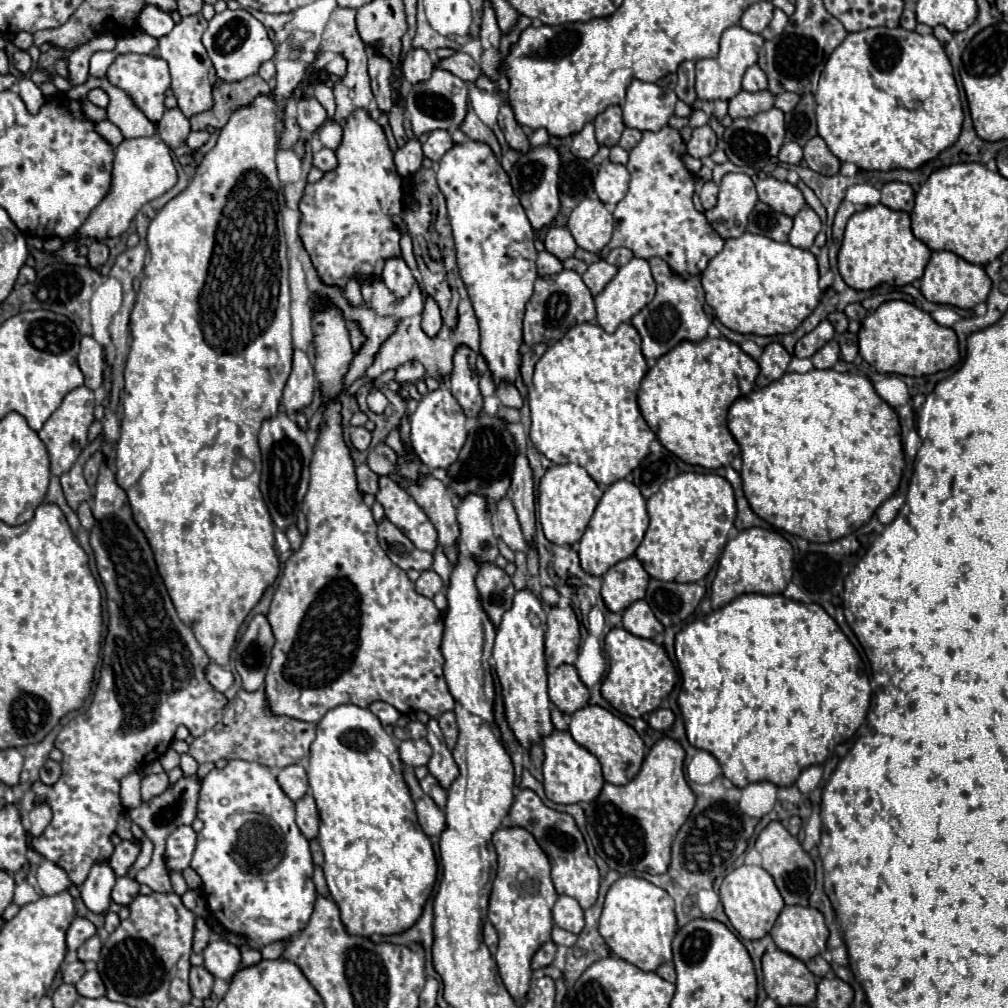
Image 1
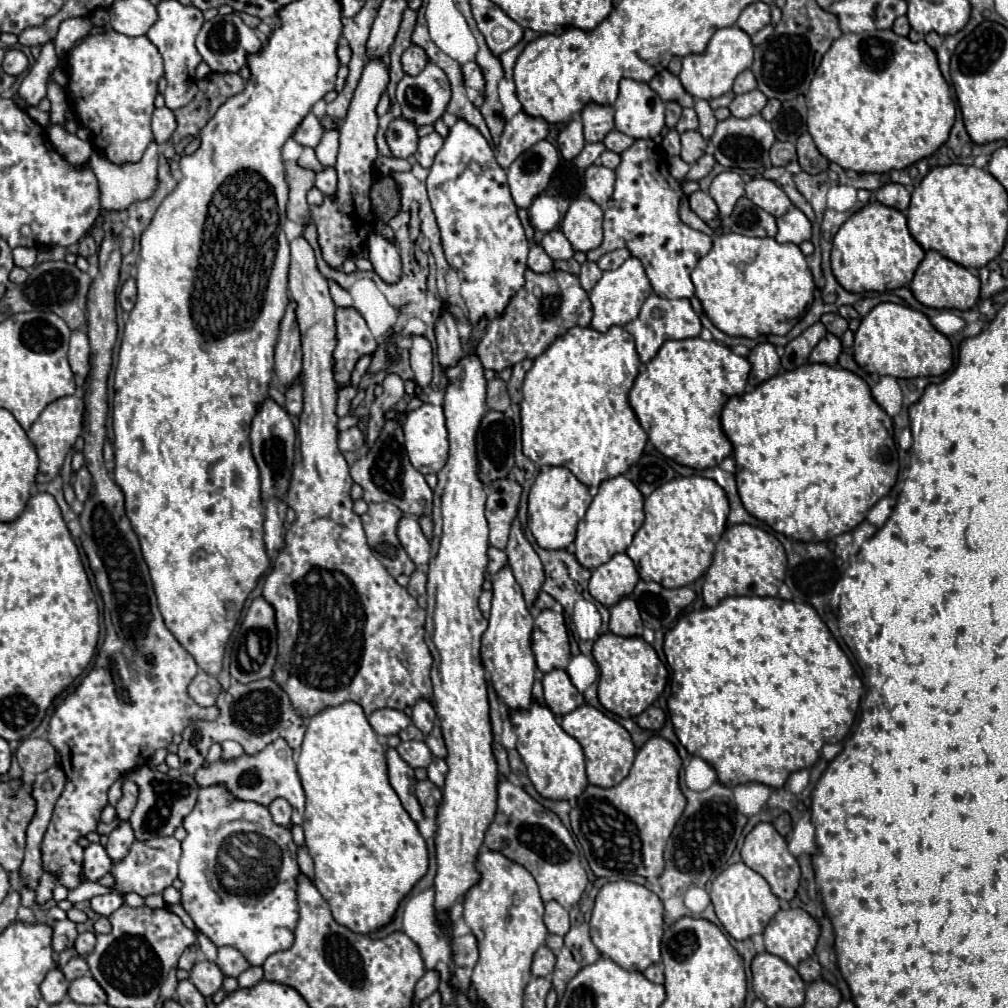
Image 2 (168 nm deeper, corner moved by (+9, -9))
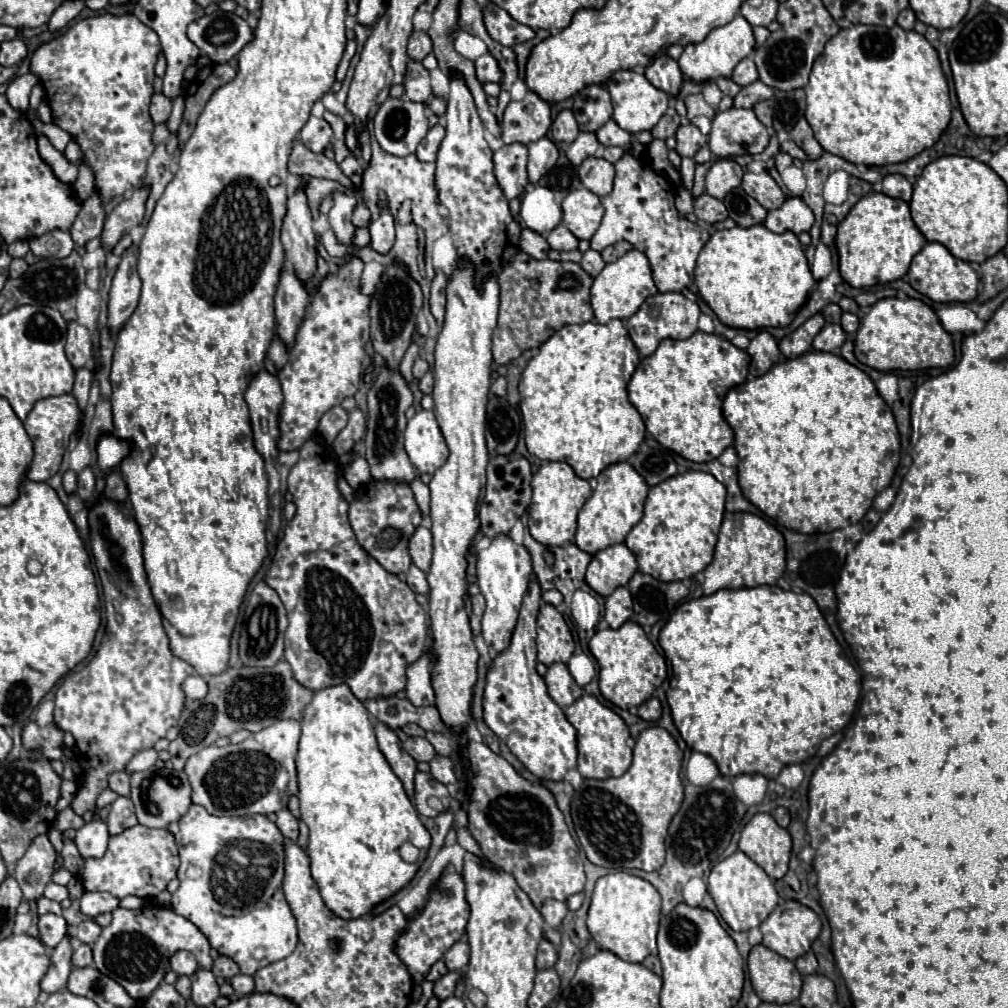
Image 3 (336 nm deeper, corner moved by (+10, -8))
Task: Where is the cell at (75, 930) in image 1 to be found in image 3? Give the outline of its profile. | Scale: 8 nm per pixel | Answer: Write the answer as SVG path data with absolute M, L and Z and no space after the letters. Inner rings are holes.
M44 914L38 918L38 930L40 930L40 940L48 948L54 948L66 936L66 920L56 914Z

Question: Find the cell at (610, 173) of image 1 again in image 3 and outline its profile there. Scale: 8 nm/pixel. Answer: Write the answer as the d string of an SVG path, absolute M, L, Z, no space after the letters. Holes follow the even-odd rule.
M586 158L578 170L580 182L600 198L610 194L612 182L614 182L614 166L606 162L604 158Z

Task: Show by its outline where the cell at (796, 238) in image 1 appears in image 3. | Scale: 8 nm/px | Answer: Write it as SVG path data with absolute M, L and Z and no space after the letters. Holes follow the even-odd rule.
M788 198L778 210L770 210L764 226L776 234L782 234L786 230L800 234L810 232L814 224L812 210L804 204L802 198Z

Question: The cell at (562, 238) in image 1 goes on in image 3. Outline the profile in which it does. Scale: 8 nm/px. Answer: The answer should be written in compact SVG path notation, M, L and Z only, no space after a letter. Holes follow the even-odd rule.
M558 224L548 236L546 236L546 240L548 240L548 244L550 244L550 248L552 250L558 250L558 252L562 252L562 250L576 250L578 248L578 238L564 226L564 224Z

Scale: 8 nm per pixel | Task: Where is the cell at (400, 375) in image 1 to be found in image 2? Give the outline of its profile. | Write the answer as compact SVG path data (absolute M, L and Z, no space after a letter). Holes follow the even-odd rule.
M411 337L413 345L411 345L411 369L415 373L415 381L419 387L427 387L431 383L433 377L433 353L431 353L431 345L425 337Z

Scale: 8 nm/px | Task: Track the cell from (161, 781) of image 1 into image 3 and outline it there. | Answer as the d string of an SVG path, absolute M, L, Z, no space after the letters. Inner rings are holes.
M116 772L108 778L110 788L118 794L118 796L130 796L130 778L126 772Z

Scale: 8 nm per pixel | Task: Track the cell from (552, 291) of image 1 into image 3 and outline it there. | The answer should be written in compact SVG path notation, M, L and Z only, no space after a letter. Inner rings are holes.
M518 252L500 274L500 312L492 334L492 356L496 364L510 364L526 350L540 348L566 324L584 324L594 318L590 306L592 278L574 262L534 260Z

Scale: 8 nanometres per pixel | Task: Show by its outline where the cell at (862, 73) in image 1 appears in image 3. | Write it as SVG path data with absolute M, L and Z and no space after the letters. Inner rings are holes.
M864 26L840 30L826 42L826 50L816 58L806 92L806 120L814 130L820 146L846 158L852 164L886 166L914 158L926 148L932 148L946 130L952 114L948 82L942 72L934 46L918 32L902 30L900 26Z

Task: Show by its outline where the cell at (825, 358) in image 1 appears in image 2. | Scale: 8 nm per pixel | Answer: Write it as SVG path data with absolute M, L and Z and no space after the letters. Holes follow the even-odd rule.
M827 333L811 351L809 355L809 361L811 363L827 363L827 365L835 365L837 363L837 357L841 353L843 345L841 345L841 339Z

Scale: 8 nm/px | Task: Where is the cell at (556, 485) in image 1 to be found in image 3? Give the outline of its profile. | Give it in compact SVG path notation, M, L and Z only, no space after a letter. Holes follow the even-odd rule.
M546 462L534 474L532 488L534 494L532 494L530 518L528 518L528 528L532 538L542 542L544 546L562 546L566 542L572 542L576 534L576 516L592 494L590 484L578 478L566 462Z

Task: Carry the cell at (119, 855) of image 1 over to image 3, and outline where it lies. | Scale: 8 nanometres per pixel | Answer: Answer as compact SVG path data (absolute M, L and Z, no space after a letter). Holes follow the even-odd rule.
M118 796L116 802L110 806L110 814L108 814L108 830L110 834L122 834L122 830L136 826L136 814L134 814L134 804L130 802L130 798Z

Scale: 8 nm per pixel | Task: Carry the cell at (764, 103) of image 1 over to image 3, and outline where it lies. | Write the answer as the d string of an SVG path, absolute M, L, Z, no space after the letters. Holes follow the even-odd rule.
M760 80L758 82L752 82L750 86L744 86L736 96L734 96L734 106L736 108L754 108L756 102L760 100L766 100L766 98L772 98L774 90L770 90L766 84L762 84Z

